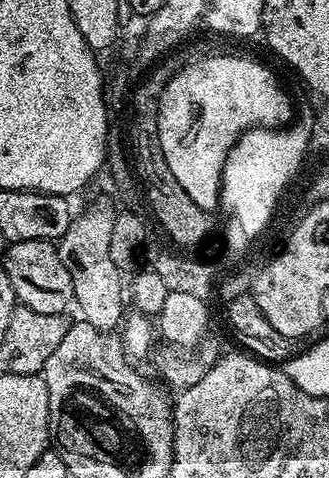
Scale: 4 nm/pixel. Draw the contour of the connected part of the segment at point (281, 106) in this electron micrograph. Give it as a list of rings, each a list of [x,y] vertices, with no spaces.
[[[208,56],[205,60],[196,60],[188,64],[177,76],[167,77],[164,89],[160,92],[160,99],[156,105],[156,117],[158,118],[158,138],[162,142],[162,154],[166,154],[166,166],[170,166],[170,174],[178,178],[182,190],[190,194],[194,206],[200,206],[202,210],[215,213],[220,207],[220,179],[223,176],[223,164],[227,160],[228,152],[236,144],[236,140],[248,129],[283,129],[292,124],[294,120],[294,100],[284,93],[282,85],[276,81],[276,76],[264,64],[256,60],[247,60],[244,56]]]

